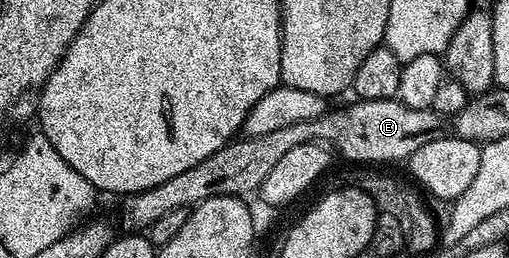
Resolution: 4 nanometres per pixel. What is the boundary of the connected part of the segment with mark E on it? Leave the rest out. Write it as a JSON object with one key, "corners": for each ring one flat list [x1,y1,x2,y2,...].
{"corners":[[398,98,385,100,355,100,352,106,340,110,328,109,317,120,305,120,305,124,292,124,252,138,236,137,222,146,213,156,205,156,201,164,193,164,186,172,180,172,148,190,128,194,119,206,119,222,127,232,150,231,153,220,173,212,173,208,194,208,213,196,243,198,254,195,261,188,265,176,274,168,285,152,297,148,297,144,320,141,336,155,351,162,399,162,410,159,421,144,429,138,440,137,444,119,434,110,409,108]]}

